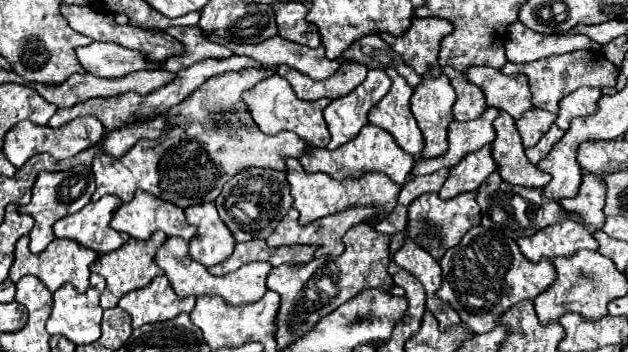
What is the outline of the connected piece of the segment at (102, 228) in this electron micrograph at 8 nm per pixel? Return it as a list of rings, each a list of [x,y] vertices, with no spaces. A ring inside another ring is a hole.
[[[103,196],[97,202],[89,202],[77,214],[55,222],[55,238],[69,238],[85,248],[107,254],[121,248],[131,236],[109,228],[109,222],[121,202],[115,196]]]

